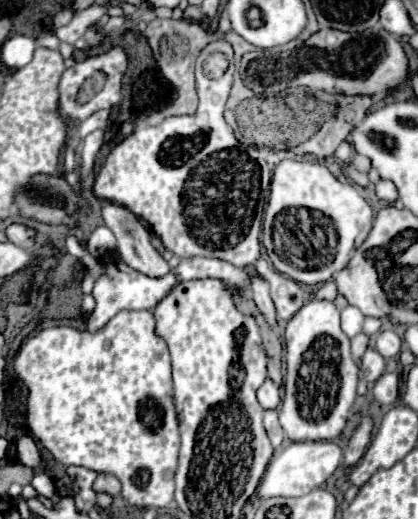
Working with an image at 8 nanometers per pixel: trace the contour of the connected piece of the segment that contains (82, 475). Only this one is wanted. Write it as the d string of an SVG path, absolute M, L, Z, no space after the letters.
M68 466L66 468L68 476L74 480L76 488L92 488L92 482L96 480L96 472L88 470L88 468L78 468L78 466Z

